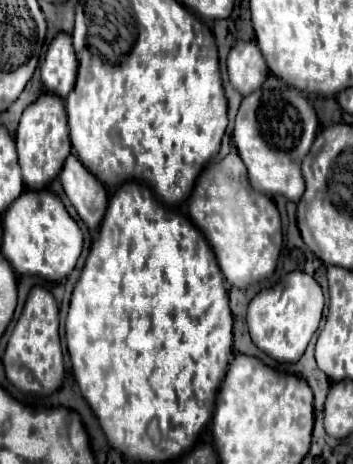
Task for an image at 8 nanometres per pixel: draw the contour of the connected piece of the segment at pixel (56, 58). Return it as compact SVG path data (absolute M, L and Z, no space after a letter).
M65 32L57 34L49 44L45 62L41 66L41 80L47 92L55 92L61 98L65 98L75 86L77 68L79 68L79 62L73 50L71 36Z

